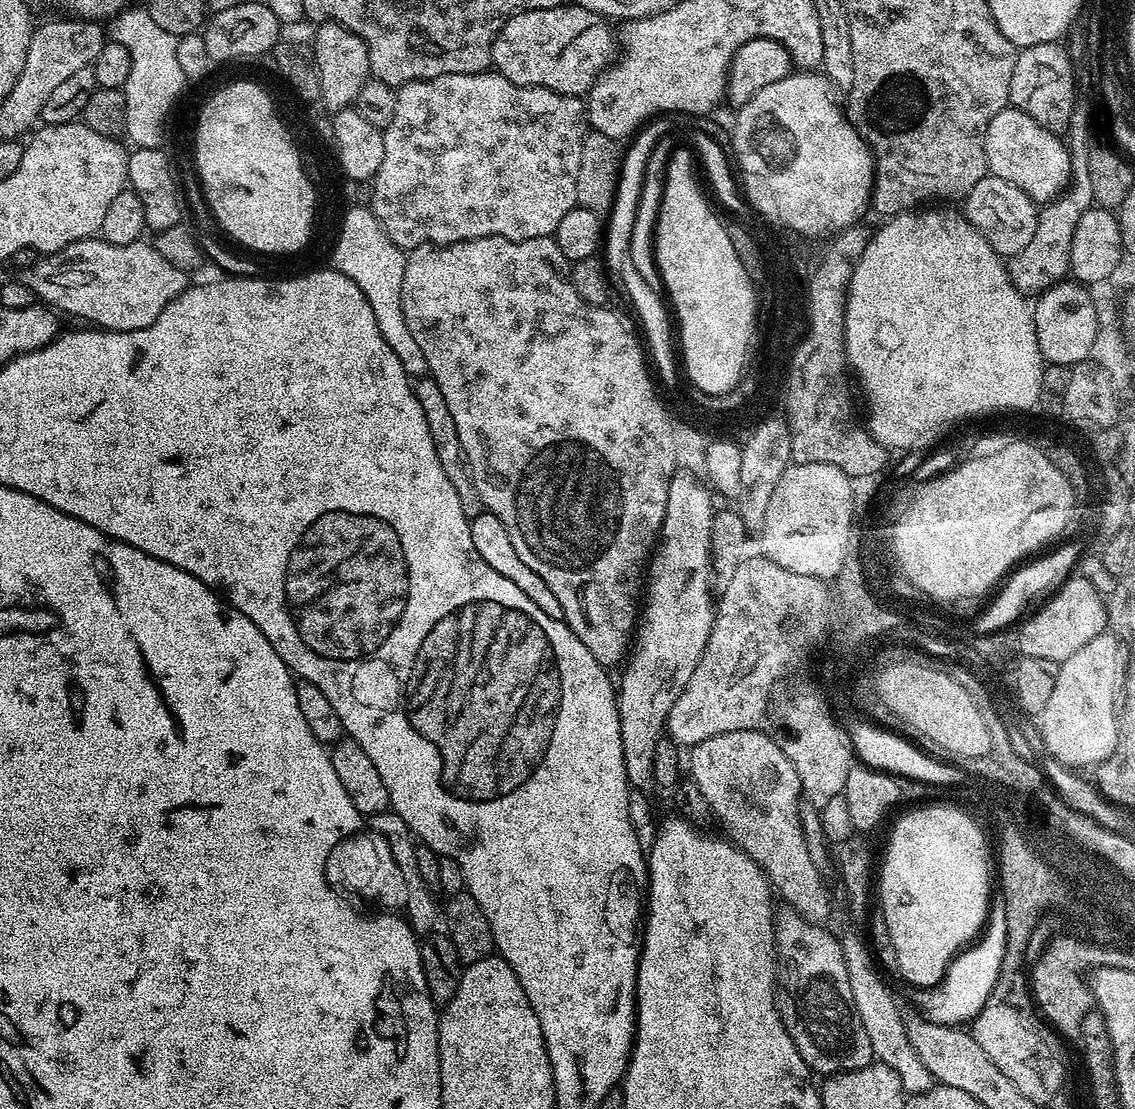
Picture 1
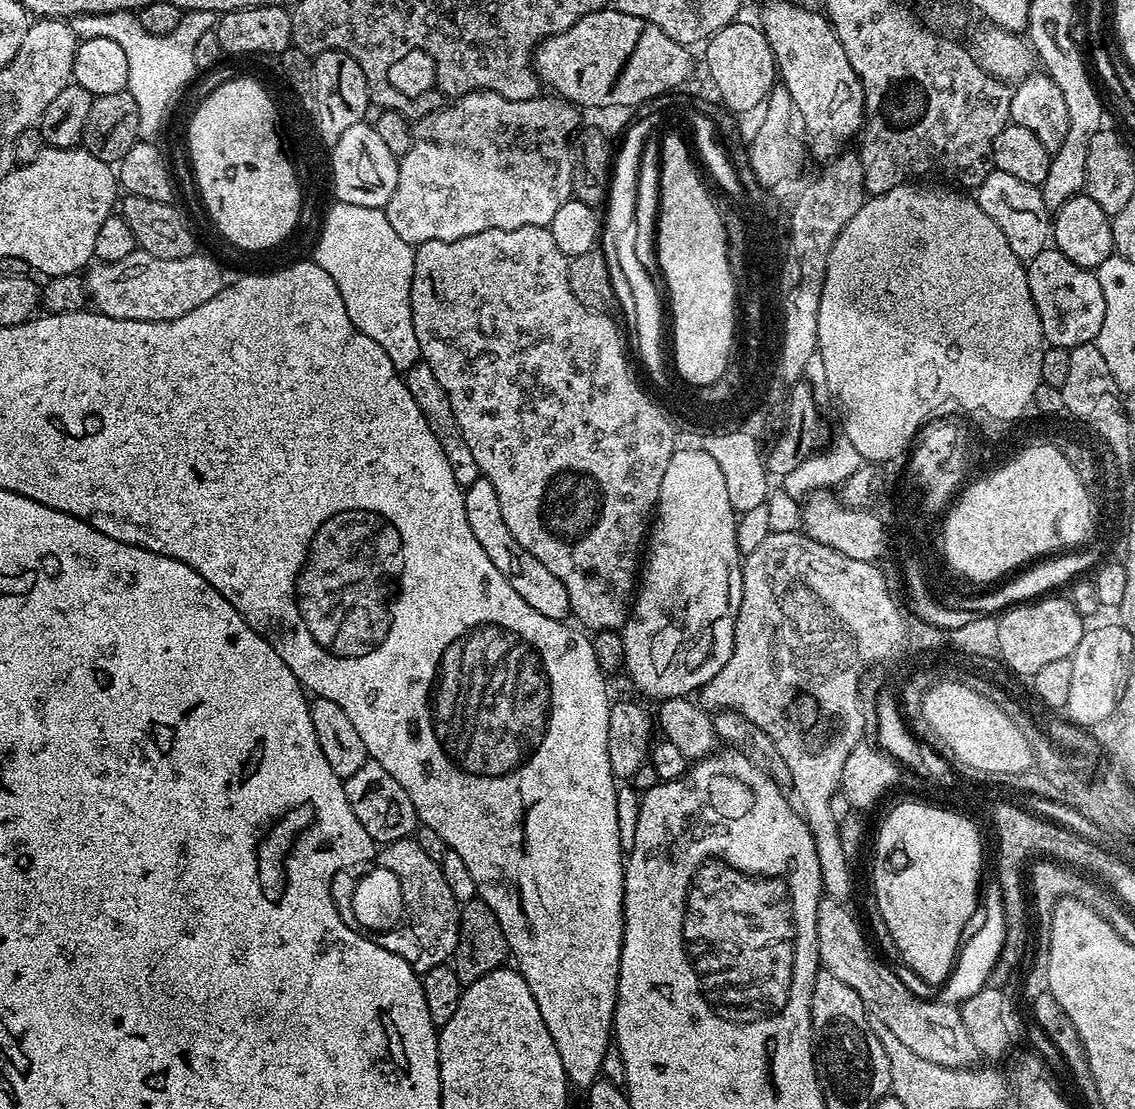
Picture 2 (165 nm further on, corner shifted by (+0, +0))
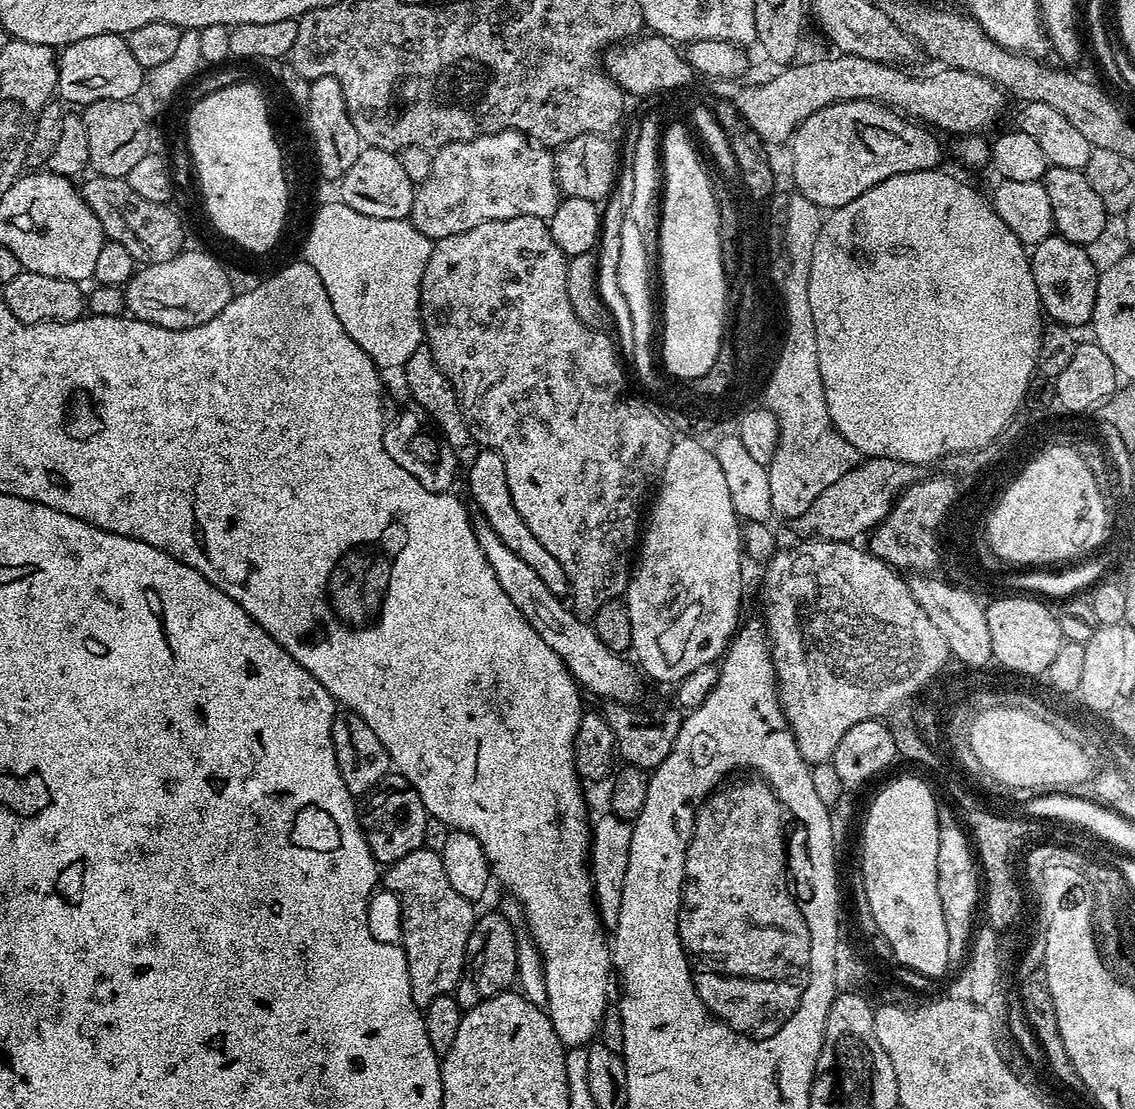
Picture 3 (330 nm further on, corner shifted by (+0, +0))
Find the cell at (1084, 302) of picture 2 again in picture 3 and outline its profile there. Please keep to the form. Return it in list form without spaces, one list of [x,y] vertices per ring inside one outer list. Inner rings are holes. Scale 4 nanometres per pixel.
[[[1053,234],[1034,245],[1030,252],[1030,259],[1034,282],[1038,286],[1038,294],[1040,295],[1040,307],[1046,313],[1047,319],[1058,324],[1064,324],[1066,327],[1072,327],[1075,330],[1080,330],[1083,324],[1084,327],[1091,325],[1098,273],[1090,262],[1087,247],[1070,242],[1058,234]]]

